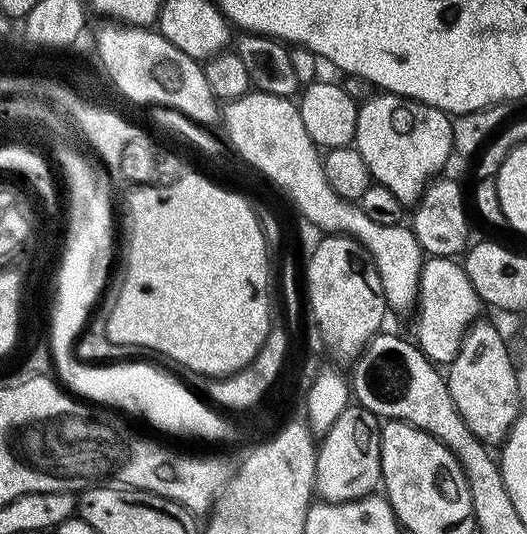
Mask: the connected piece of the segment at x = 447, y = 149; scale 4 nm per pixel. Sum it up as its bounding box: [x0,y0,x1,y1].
[355,91,454,206]

